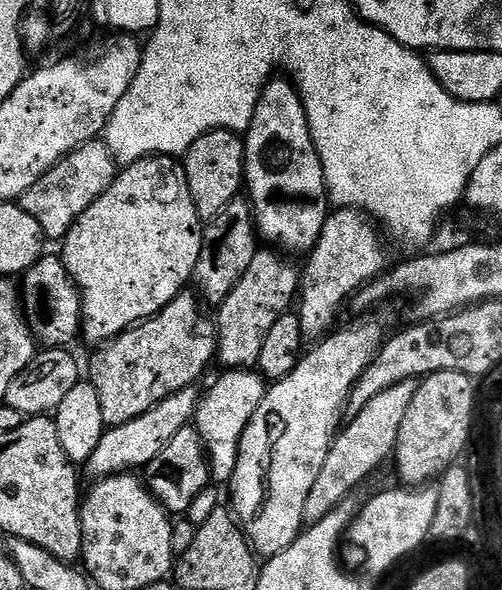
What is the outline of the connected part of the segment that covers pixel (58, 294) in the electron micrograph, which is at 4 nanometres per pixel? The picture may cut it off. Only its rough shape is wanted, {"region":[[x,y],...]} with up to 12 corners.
{"region":[[60,255],[21,280],[27,321],[46,349],[80,337],[83,300]]}

